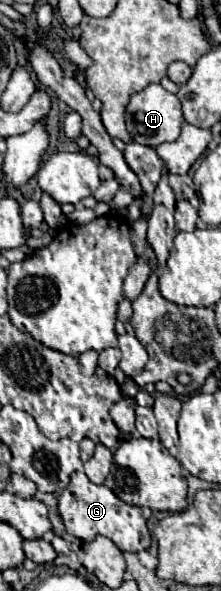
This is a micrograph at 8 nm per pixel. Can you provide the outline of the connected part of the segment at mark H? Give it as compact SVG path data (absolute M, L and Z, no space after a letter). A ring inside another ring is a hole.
M150 84L140 94L134 94L132 102L128 104L128 110L126 110L128 132L132 134L134 142L144 144L144 146L154 148L162 142L174 142L180 136L182 124L184 124L184 114L182 114L182 106L180 106L178 96L164 90L160 84Z

